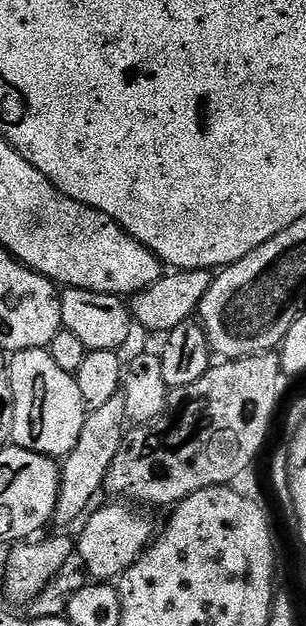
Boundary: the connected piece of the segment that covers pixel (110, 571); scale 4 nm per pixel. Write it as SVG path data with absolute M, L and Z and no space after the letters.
M127 504L111 505L115 506L101 507L84 524L83 531L79 534L79 542L77 538L77 558L79 554L83 561L82 569L95 580L118 579L140 558L157 534L157 526L145 515L138 514L143 512Z

